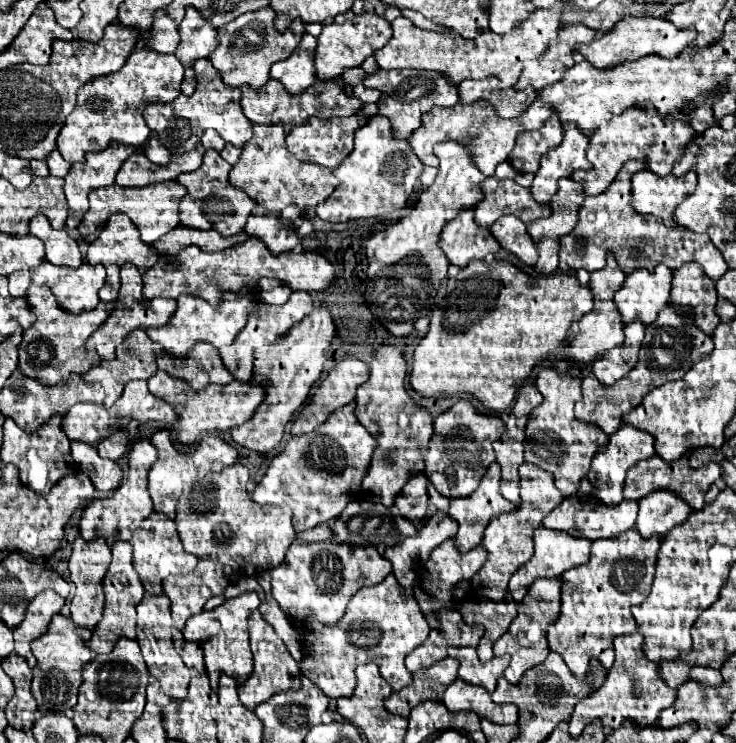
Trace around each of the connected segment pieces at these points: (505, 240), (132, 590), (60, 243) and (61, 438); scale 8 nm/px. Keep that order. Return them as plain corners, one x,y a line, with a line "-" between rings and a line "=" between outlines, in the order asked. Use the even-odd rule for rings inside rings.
501,216
489,232
499,240
499,244
513,252
525,266
533,266
537,262
537,248
529,238
525,224
517,220
517,216
=
115,542
113,544
113,562
111,562
107,574
105,574
103,588
105,588
105,598
107,598
103,620
93,630
93,636
89,640
89,648
95,654
109,654
113,650
113,644
121,636
135,638
135,606
143,598
143,586
141,586
141,580
139,580
137,572
133,570
131,554
125,554
125,542
=
37,214
31,220
29,234
31,236
39,236
39,240
45,244
45,254
47,254
45,258
51,264
71,266
71,268
77,268
77,266
83,264
77,242
65,230
51,228
49,220
43,214
=
53,416
37,432
25,432
19,428
11,418
5,420
3,426
3,448
1,448
1,460
5,464
13,464
19,470
19,480
25,484
25,488
33,488
33,492
47,492
61,476
67,476
75,470
73,458
69,454
69,440
61,430
63,417

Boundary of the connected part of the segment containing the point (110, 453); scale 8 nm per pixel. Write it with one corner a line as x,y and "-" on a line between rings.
107,438
103,442
97,444
97,452
103,458
111,458
111,460
119,460
125,452
127,452
127,442
117,442
113,438

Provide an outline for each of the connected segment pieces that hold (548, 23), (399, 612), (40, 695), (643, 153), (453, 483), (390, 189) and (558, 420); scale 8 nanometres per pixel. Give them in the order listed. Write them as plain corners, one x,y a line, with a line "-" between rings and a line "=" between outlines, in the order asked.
557,2
555,6
547,10
535,10
523,24
515,26
507,34
495,34
485,32
475,40
465,40
453,30
447,30
443,34
439,32
427,32
417,26
413,26
407,18
399,16
391,22
393,38
375,52
375,60
381,70
403,70
403,68
417,68
417,70
433,70
445,76
451,84
459,84
467,78
481,80
495,76
501,82
501,88
511,88
523,70
523,62
539,58
545,50
549,40
557,38
557,32
561,28
561,6
563,2
=
389,574
381,584
361,588
347,604
345,616
337,624
311,622
301,630
303,660
299,672
313,680
329,698
351,696
355,690
355,668
371,662
379,666
381,676
397,692
411,684
411,672
405,668
405,658
429,636
429,626
419,610
411,588
397,584
=
57,614
57,616
53,616
49,630
43,636
39,636
37,640
33,640
31,650
33,650
33,656
37,658
39,670
37,668
33,670
31,692
37,700
37,710
41,714
45,714
45,712
69,714
69,710
77,704
77,688
81,686
81,670
89,660
93,660
91,650
87,648
89,636
91,636
89,628
81,628
81,626
73,624
71,618
=
629,108
621,116
615,116
605,126
601,126
589,142
587,158
593,162
591,170
579,170
571,174
571,180
581,184
581,190
585,196
597,196
609,188
609,184
615,180
619,168
627,160
645,160
647,168
655,172
657,176
669,176
673,170
673,164
681,158
681,152
685,152
685,144
693,140
695,130
687,126
685,122
663,122
663,118
657,114
655,108
=
459,400
449,412
435,418
433,430
435,432
429,444
435,446
425,450
425,476
429,476
435,490
445,498
471,496
477,490
489,464
495,462
493,442
501,438
505,424
501,422
501,418
479,414
467,400
=
373,116
355,134
355,150
345,158
333,174
339,178
337,190
315,208
325,222
349,222
359,218
377,218
407,204
407,198
421,176
423,164
413,154
407,140
395,140
391,124
385,116
=
543,368
537,378
537,390
543,396
543,404
535,408
529,416
525,430
525,462
537,464
539,468
555,476
555,486
567,498
573,496
579,488
579,482
587,476
591,460
597,448
605,446
609,436
603,434
597,426
575,420
573,408
577,404
577,394
581,394
581,380
569,374
557,374
553,368

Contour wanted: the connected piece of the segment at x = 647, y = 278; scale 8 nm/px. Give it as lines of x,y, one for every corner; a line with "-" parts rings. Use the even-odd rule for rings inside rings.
657,264
655,272
631,272
615,296
623,324
639,318
645,326
649,326
653,320
657,320
657,312
669,304
671,278
673,272
665,268
665,264

